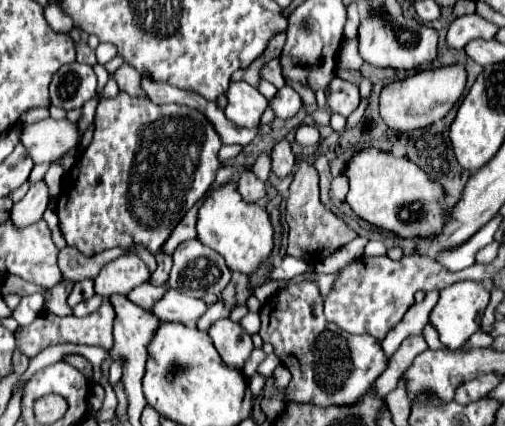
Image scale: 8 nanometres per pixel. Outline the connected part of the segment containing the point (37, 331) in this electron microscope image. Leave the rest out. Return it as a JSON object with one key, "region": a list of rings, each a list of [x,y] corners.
{"region":[[[104,299],[104,303],[100,305],[98,311],[88,315],[88,317],[78,318],[74,315],[59,317],[52,313],[42,313],[34,319],[32,325],[24,327],[20,331],[20,335],[16,337],[18,341],[18,349],[20,353],[24,353],[28,359],[36,357],[40,351],[44,351],[50,345],[62,345],[62,343],[74,343],[74,345],[96,345],[102,347],[106,351],[112,349],[112,319],[114,319],[114,309],[108,303],[108,299]]]}

